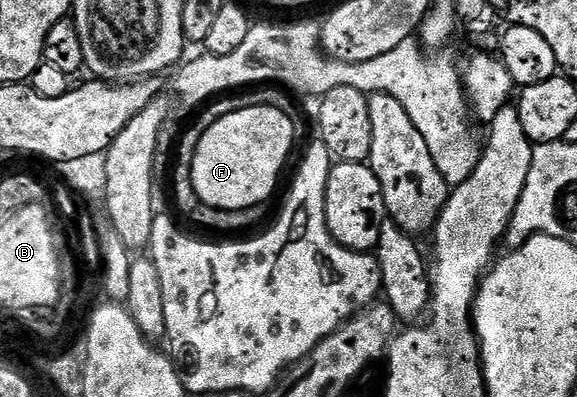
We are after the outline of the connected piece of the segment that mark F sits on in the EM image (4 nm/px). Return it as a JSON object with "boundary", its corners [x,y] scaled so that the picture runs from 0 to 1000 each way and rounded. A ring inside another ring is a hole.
{"boundary":[[[426,270],[378,300],[357,340],[343,360],[343,380],[336,380],[333,413],[333,458],[336,481],[352,516],[367,526],[438,526],[442,516],[459,514],[464,494],[478,476],[478,453],[499,406],[499,383],[506,375],[506,353],[513,345],[513,325],[506,317],[508,297],[475,270]]]}

